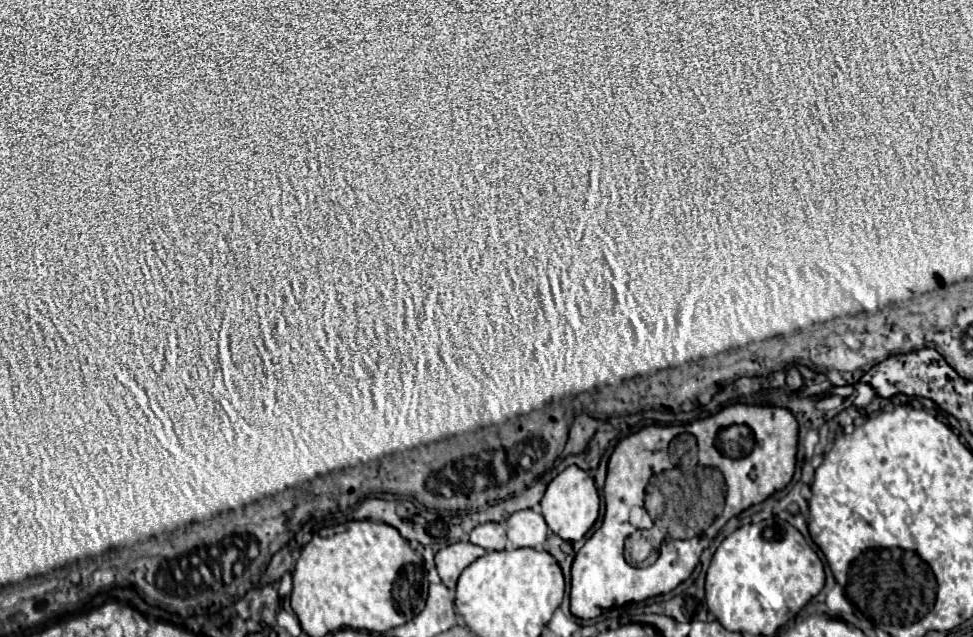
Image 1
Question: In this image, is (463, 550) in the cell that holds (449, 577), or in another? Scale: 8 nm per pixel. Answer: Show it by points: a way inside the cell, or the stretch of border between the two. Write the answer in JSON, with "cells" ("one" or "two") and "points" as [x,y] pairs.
{"cells":"one","points":[[450,567]]}

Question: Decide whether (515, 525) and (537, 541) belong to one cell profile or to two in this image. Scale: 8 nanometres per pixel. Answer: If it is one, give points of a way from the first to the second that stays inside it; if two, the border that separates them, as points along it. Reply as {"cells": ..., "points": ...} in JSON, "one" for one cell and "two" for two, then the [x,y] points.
{"cells":"one","points":[[529,532]]}

